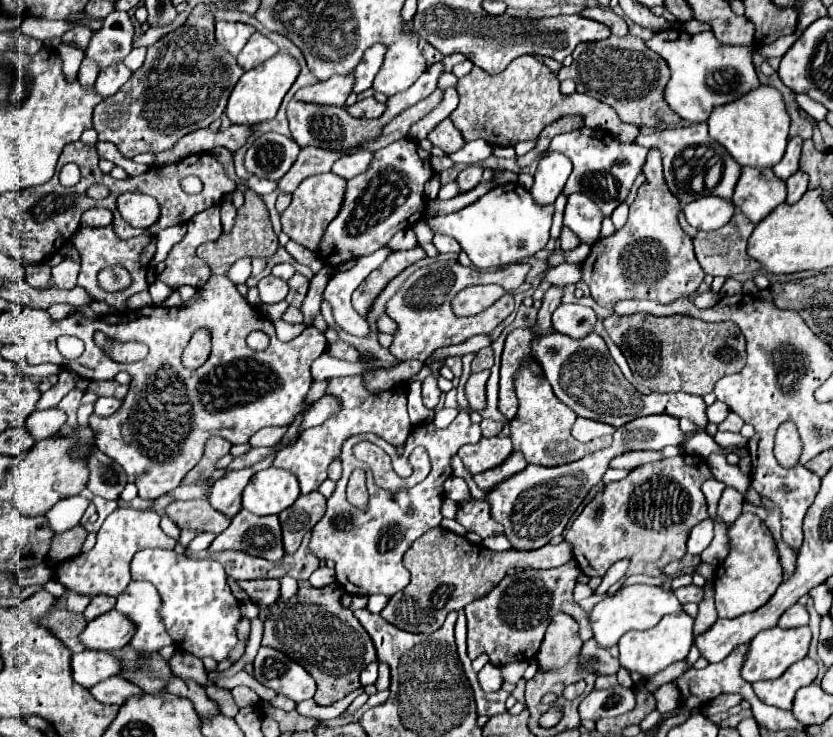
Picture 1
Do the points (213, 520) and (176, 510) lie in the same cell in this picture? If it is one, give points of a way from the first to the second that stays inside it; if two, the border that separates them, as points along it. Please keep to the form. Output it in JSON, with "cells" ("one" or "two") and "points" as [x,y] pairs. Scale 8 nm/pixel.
{"cells":"one","points":[[195,513]]}

